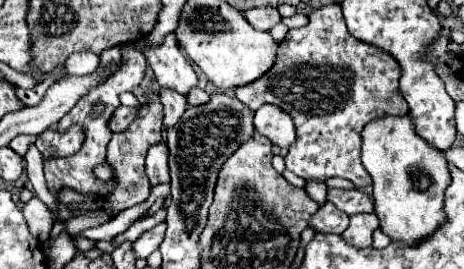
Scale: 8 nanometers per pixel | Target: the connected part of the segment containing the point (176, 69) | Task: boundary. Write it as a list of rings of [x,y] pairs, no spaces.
[[[169,34],[161,46],[149,48],[145,54],[161,88],[175,90],[187,98],[189,90],[197,86],[197,74],[183,56],[175,34]]]

